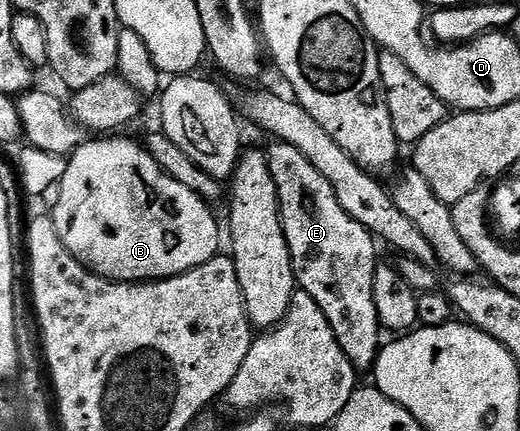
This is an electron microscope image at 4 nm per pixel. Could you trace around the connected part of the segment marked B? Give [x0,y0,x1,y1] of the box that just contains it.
[51,137,221,282]

